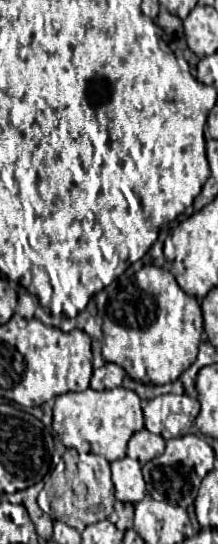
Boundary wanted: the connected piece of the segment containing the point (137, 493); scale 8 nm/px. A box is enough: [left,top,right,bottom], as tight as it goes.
[110,457,146,503]

